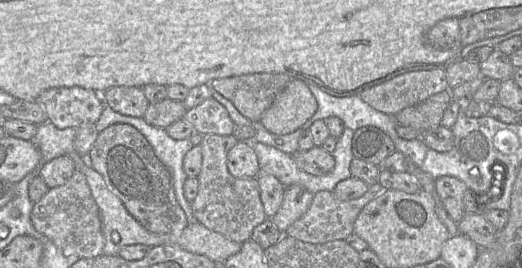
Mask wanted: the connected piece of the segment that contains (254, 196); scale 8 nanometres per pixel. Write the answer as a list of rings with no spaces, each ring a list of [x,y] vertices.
[[[206,134],[201,142],[203,161],[198,175],[199,192],[192,203],[197,222],[239,243],[251,239],[254,228],[265,221],[266,214],[260,197],[257,178],[236,178],[227,165],[228,152],[239,140],[232,134],[227,136]]]

